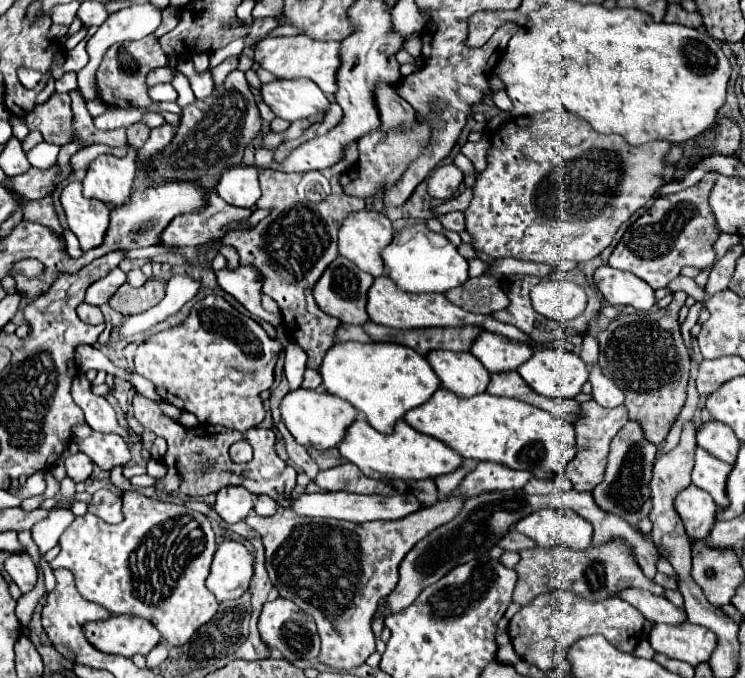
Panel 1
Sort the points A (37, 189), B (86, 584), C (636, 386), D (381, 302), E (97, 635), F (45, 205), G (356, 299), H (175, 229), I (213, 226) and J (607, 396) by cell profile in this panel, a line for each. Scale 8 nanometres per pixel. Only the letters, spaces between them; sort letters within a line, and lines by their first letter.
A
B
C
D
E
F
G
H I
J

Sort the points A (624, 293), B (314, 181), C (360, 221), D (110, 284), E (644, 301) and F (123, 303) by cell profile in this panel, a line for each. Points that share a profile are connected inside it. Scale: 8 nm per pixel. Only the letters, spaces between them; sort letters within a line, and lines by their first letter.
A E
B
C
D
F

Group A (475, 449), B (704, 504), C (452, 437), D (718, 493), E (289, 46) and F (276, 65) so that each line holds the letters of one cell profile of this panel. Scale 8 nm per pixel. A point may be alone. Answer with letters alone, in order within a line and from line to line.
A C
B
D
E F

